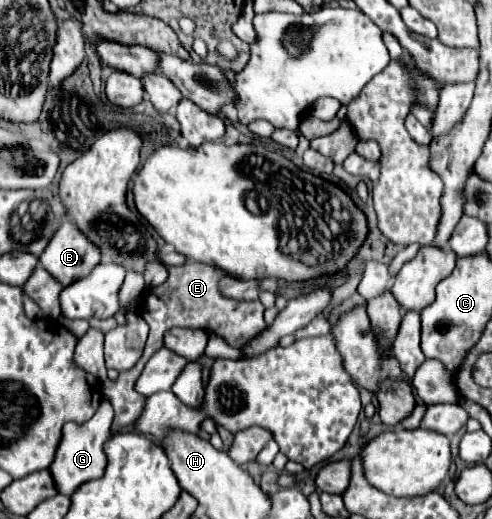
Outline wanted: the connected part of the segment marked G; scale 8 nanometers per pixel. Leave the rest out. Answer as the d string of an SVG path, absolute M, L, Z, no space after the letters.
M102 400L98 412L94 414L94 418L90 418L84 424L76 424L76 422L68 422L62 430L62 440L56 452L54 462L50 464L50 472L54 476L54 482L58 484L58 492L60 494L72 494L80 484L100 478L106 470L106 454L104 454L104 444L106 440L110 440L112 436L112 418L114 418L114 410L112 406Z

